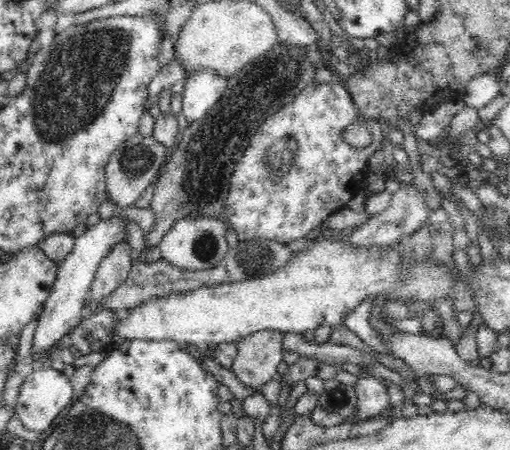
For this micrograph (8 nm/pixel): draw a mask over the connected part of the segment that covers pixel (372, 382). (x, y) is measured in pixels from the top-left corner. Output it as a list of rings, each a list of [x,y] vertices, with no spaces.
[[[358,376],[355,384],[358,398],[357,414],[349,419],[350,423],[360,423],[366,417],[378,417],[378,414],[390,406],[388,386],[382,377]]]

